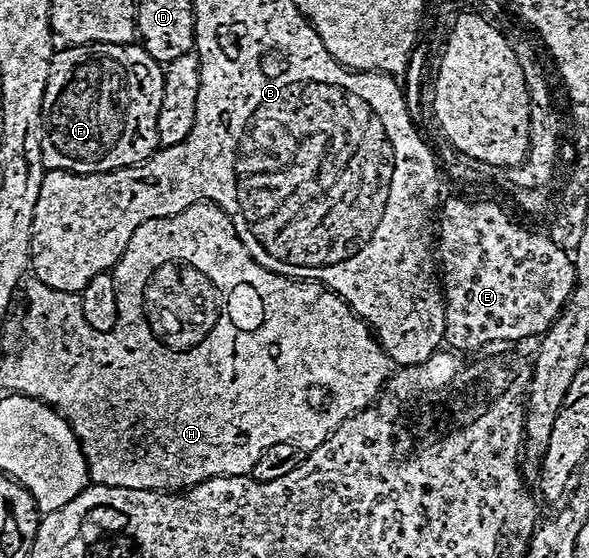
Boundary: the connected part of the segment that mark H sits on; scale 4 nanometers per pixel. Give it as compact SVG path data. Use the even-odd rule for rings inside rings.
M198 202L179 214L154 218L141 224L137 232L133 232L113 273L119 315L117 324L109 331L109 346L115 346L115 358L91 358L91 374L83 374L77 384L69 384L47 396L47 405L55 407L67 419L83 443L90 481L100 486L167 492L222 474L250 475L253 464L257 464L257 456L261 456L261 452L273 444L292 442L304 452L316 450L345 419L350 418L355 411L372 405L393 373L393 363L380 348L379 341L371 333L371 327L348 308L341 296L319 282L290 278L257 264L257 260L249 256L245 244L241 244L229 216L225 216L222 208L211 202ZM311 390L324 390L327 393L327 403L323 407L311 403Z

